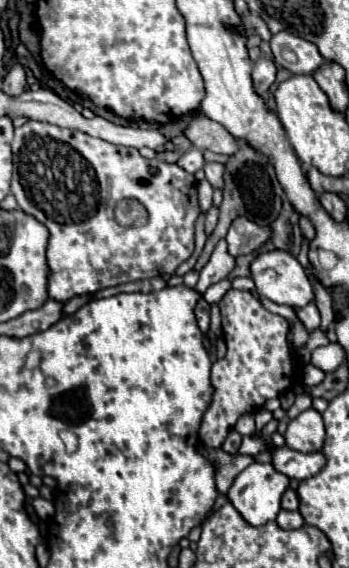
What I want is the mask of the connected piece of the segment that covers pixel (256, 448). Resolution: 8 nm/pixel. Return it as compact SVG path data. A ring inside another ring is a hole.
M243 437L241 441L241 447L239 447L239 453L241 455L257 455L261 449L265 447L271 447L273 449L273 443L269 437L263 437L263 439L253 439L253 437Z

